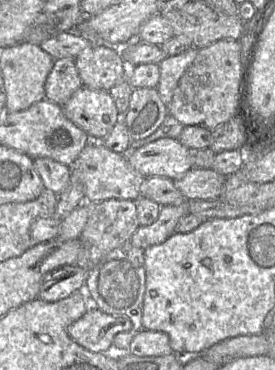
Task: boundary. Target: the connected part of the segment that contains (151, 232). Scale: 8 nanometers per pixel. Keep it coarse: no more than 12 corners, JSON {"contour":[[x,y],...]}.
{"contour":[[189,200],[161,207],[129,243],[145,250],[161,244],[189,213]]}

